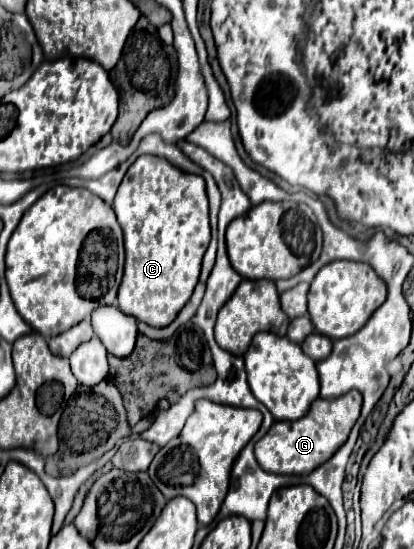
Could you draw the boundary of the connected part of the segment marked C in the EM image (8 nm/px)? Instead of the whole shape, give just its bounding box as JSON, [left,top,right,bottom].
[112,155,210,329]

